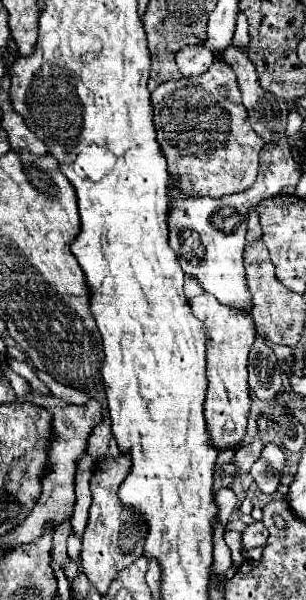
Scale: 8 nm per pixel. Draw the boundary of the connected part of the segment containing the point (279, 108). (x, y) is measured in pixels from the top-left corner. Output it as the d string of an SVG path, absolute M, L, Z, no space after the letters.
M227 47L223 51L221 63L229 63L229 67L235 71L237 81L239 81L239 89L243 93L243 105L249 111L249 121L251 127L261 135L261 139L265 143L277 143L281 139L281 135L285 133L285 123L287 123L287 115L289 115L289 105L283 99L277 99L277 95L265 91L257 79L257 69L253 67L253 61L249 59L249 49L247 47Z

